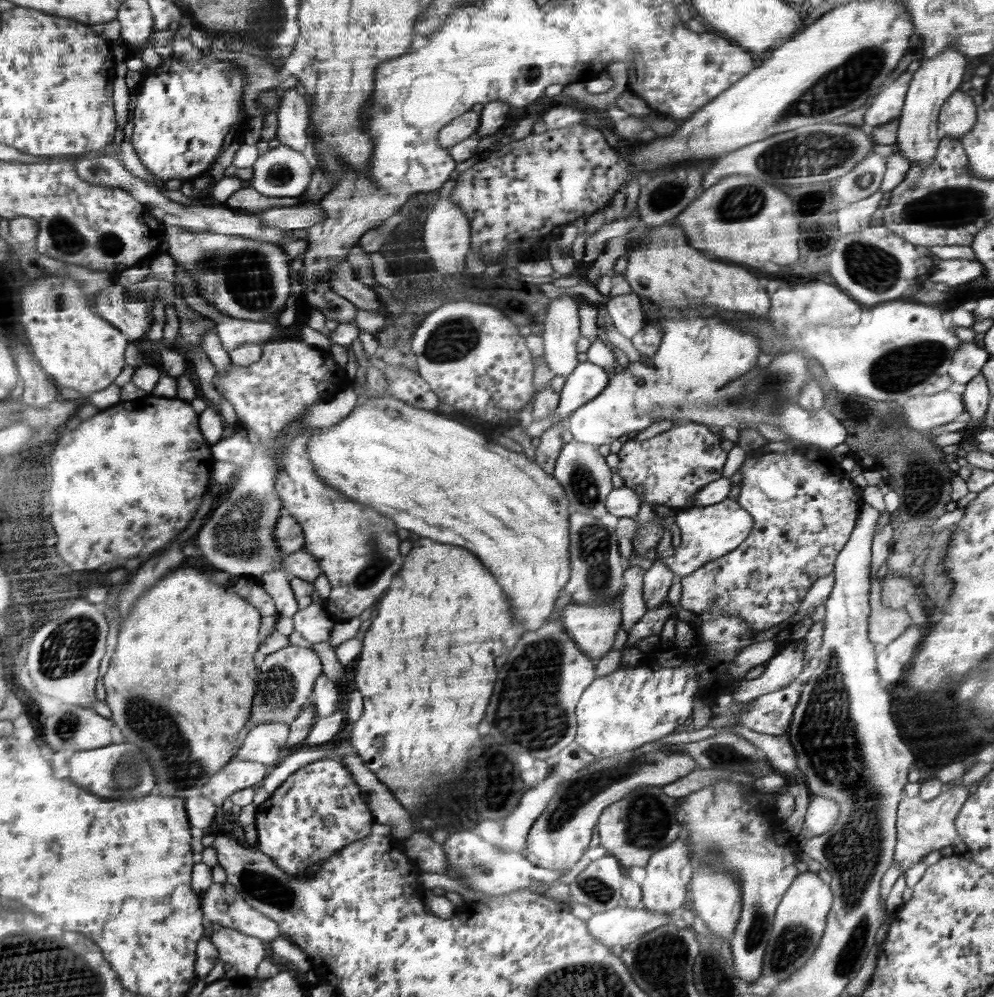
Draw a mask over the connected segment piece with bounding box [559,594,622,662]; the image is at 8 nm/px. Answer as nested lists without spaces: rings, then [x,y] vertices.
[[[621,594],[613,602],[605,602],[600,606],[590,606],[589,604],[566,605],[560,614],[560,621],[565,624],[565,630],[569,637],[580,645],[581,650],[589,655],[595,662],[604,657],[613,646],[617,638],[617,630],[621,628]]]

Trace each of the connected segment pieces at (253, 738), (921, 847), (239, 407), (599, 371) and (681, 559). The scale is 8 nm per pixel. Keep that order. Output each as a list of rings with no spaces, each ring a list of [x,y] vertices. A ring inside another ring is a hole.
[[[267,722],[266,726],[256,726],[248,732],[242,742],[238,758],[242,761],[274,764],[278,752],[286,747],[289,738],[289,725],[286,723]]]
[[[962,781],[957,782],[952,788],[943,789],[932,800],[922,800],[917,797],[906,797],[900,802],[898,809],[898,844],[894,858],[904,873],[917,862],[920,862],[926,854],[933,850],[941,850],[945,846],[954,845],[960,837],[956,820],[961,812],[962,805],[969,800],[973,789],[966,789]]]
[[[275,339],[270,340],[268,343],[263,343],[262,345],[262,356],[256,362],[253,362],[249,367],[240,366],[233,362],[229,371],[226,371],[221,375],[217,374],[215,383],[218,392],[221,392],[221,394],[223,394],[223,396],[235,407],[239,424],[245,424],[247,428],[251,428],[259,436],[259,443],[271,444],[271,442],[273,442],[273,438],[278,437],[278,433],[281,433],[287,428],[287,426],[293,424],[293,422],[297,422],[297,420],[303,415],[303,412],[306,412],[306,410],[311,406],[314,406],[318,401],[321,401],[324,398],[324,392],[332,386],[330,378],[332,378],[332,374],[336,372],[336,364],[328,362],[328,358],[324,358],[324,354],[322,354],[322,352],[314,350],[311,344],[306,344],[303,340],[298,340],[298,342],[296,342],[296,340],[288,340],[288,342],[286,342],[284,339]]]
[[[585,361],[577,364],[570,376],[567,376],[562,390],[559,392],[559,403],[548,416],[532,421],[523,428],[524,434],[532,438],[538,438],[546,432],[546,429],[554,426],[561,420],[566,420],[577,408],[586,402],[596,398],[610,378],[609,370],[596,364]]]
[[[729,498],[713,506],[680,511],[673,524],[677,531],[676,552],[662,561],[674,575],[688,576],[704,563],[736,549],[750,534],[753,522],[752,515],[738,505],[738,500]]]

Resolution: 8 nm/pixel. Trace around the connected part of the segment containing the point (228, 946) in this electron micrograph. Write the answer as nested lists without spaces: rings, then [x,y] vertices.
[[[224,926],[212,933],[211,939],[219,948],[224,963],[236,967],[246,981],[251,978],[258,980],[258,970],[262,970],[262,962],[270,958],[270,946],[266,946],[266,941]]]

